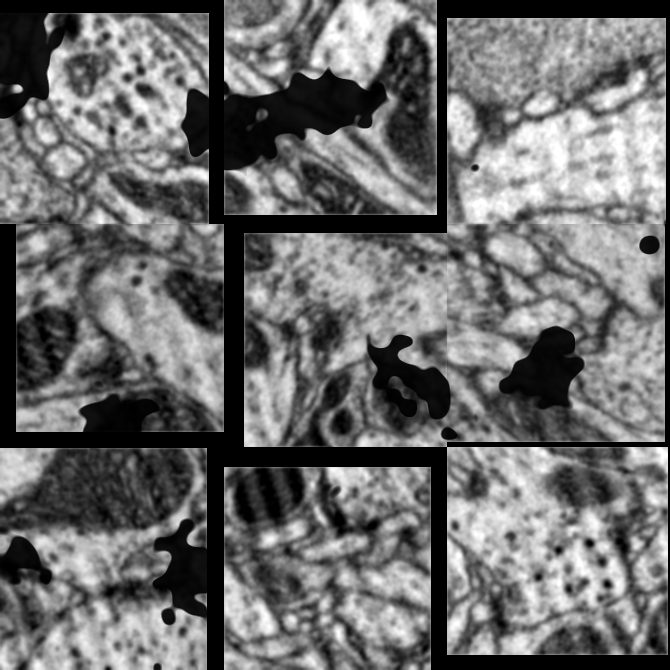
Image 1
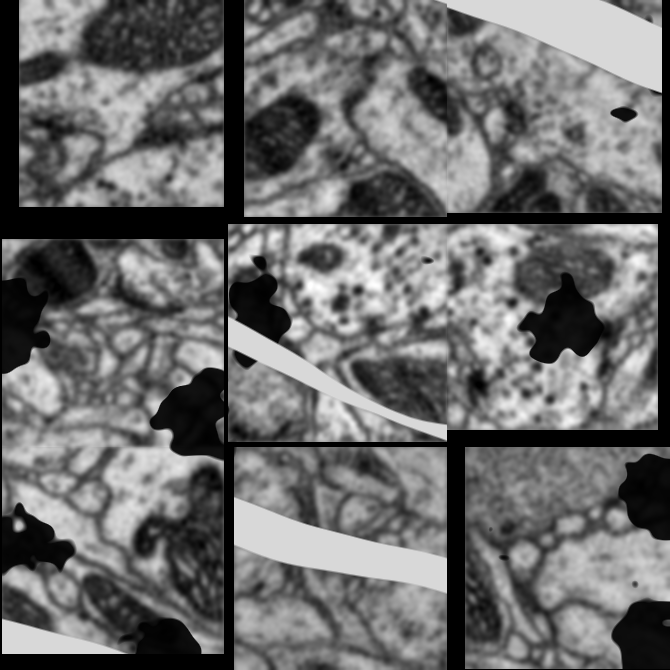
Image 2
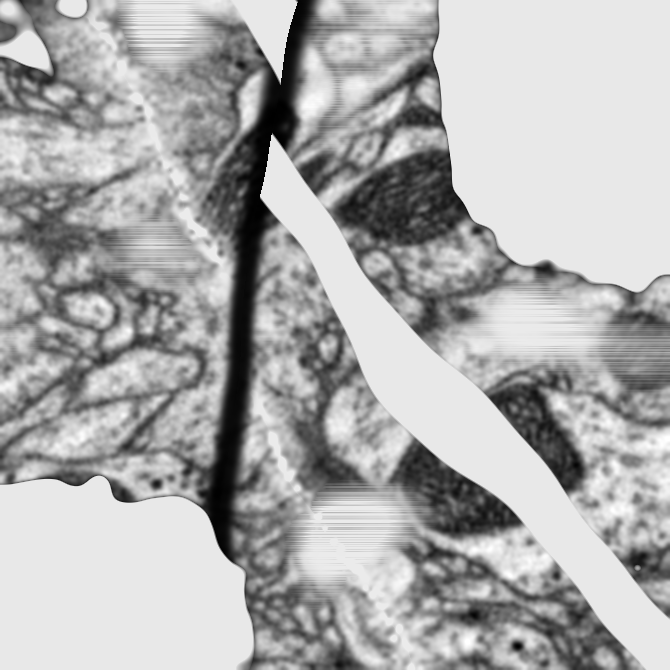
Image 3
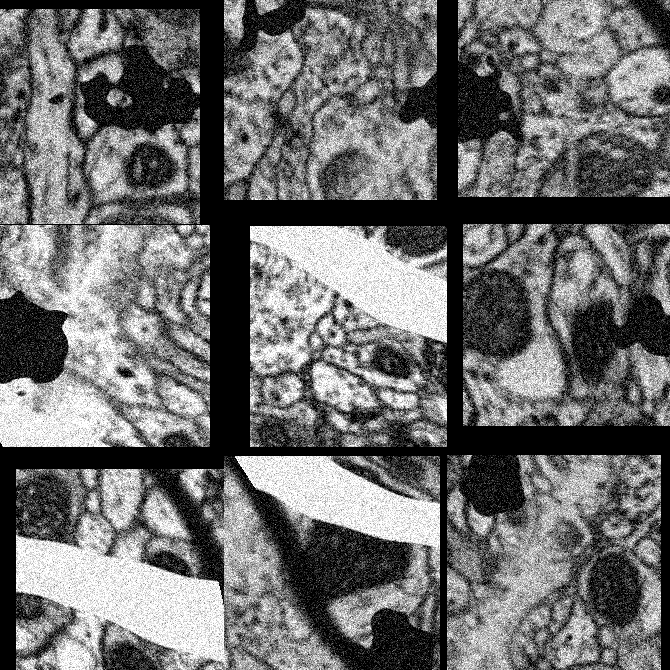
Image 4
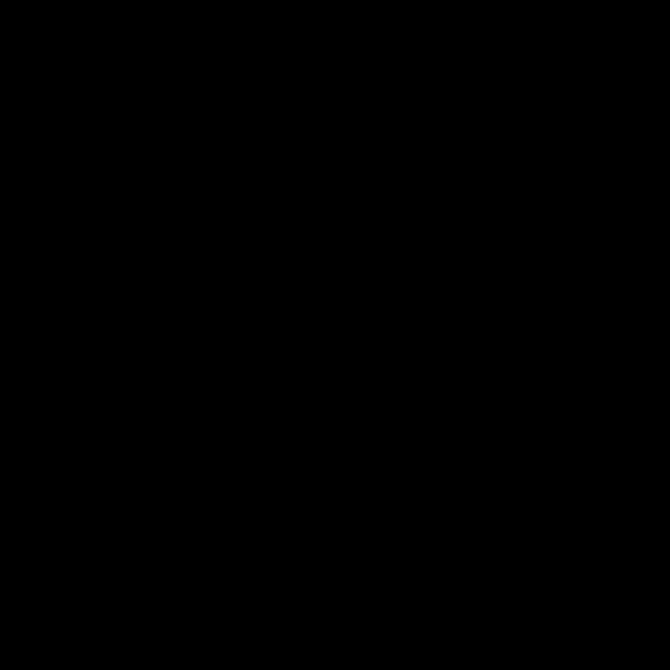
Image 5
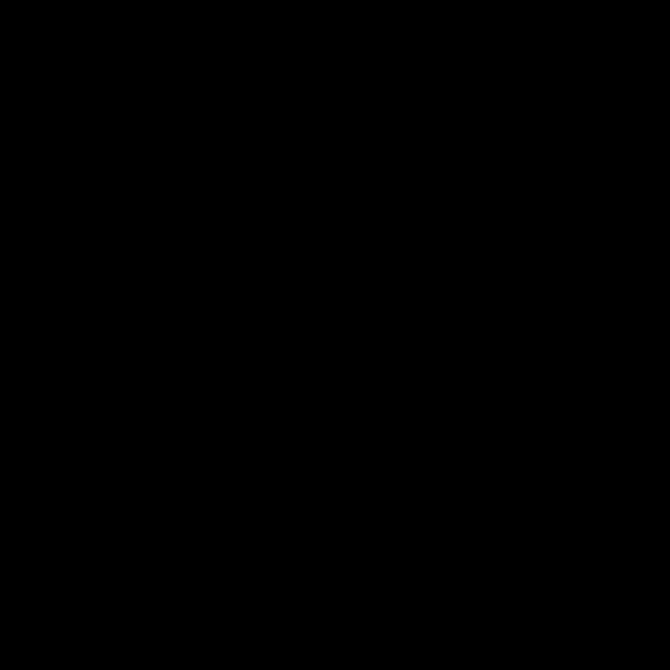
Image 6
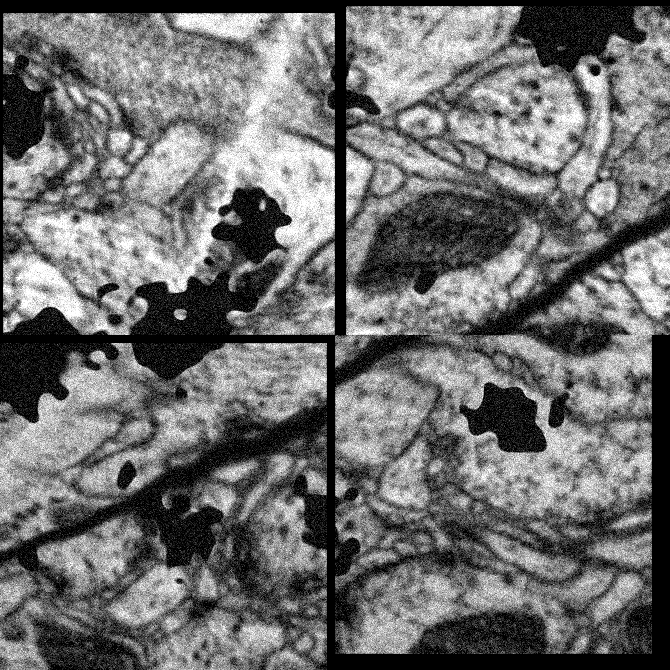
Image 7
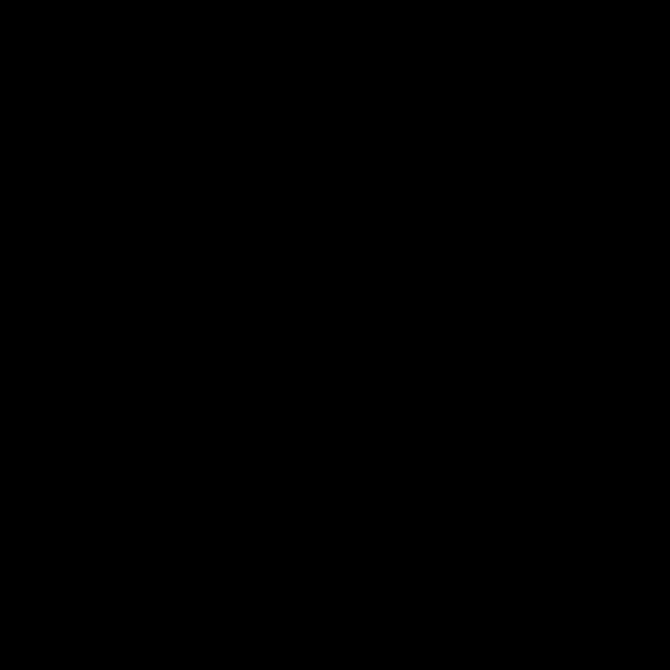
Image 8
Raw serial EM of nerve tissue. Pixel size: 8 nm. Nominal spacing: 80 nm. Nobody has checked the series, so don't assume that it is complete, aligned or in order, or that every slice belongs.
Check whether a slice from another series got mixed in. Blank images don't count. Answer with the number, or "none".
4

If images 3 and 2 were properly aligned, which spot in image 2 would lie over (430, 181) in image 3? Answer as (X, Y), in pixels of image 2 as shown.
(443, 390)

